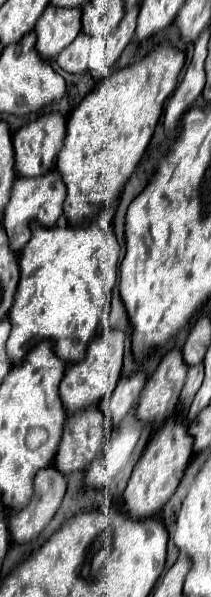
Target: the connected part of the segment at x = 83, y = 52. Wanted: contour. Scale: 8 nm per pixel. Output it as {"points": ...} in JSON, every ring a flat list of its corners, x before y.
{"points":[[78,34,76,40,60,52,56,58,58,66,70,74,82,74,88,70,88,38,86,34]]}

